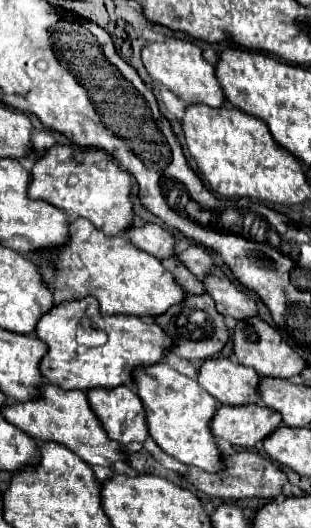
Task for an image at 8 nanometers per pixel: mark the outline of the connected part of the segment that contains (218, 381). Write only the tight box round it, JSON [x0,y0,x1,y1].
[199,358,261,406]

